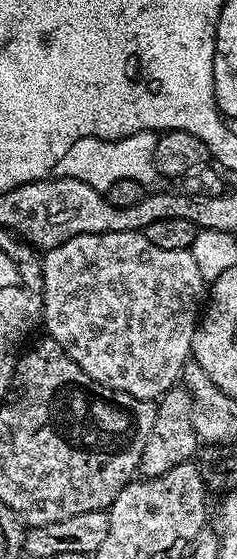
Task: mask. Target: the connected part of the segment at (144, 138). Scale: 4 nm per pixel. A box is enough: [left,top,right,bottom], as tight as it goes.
[53,131,159,192]

